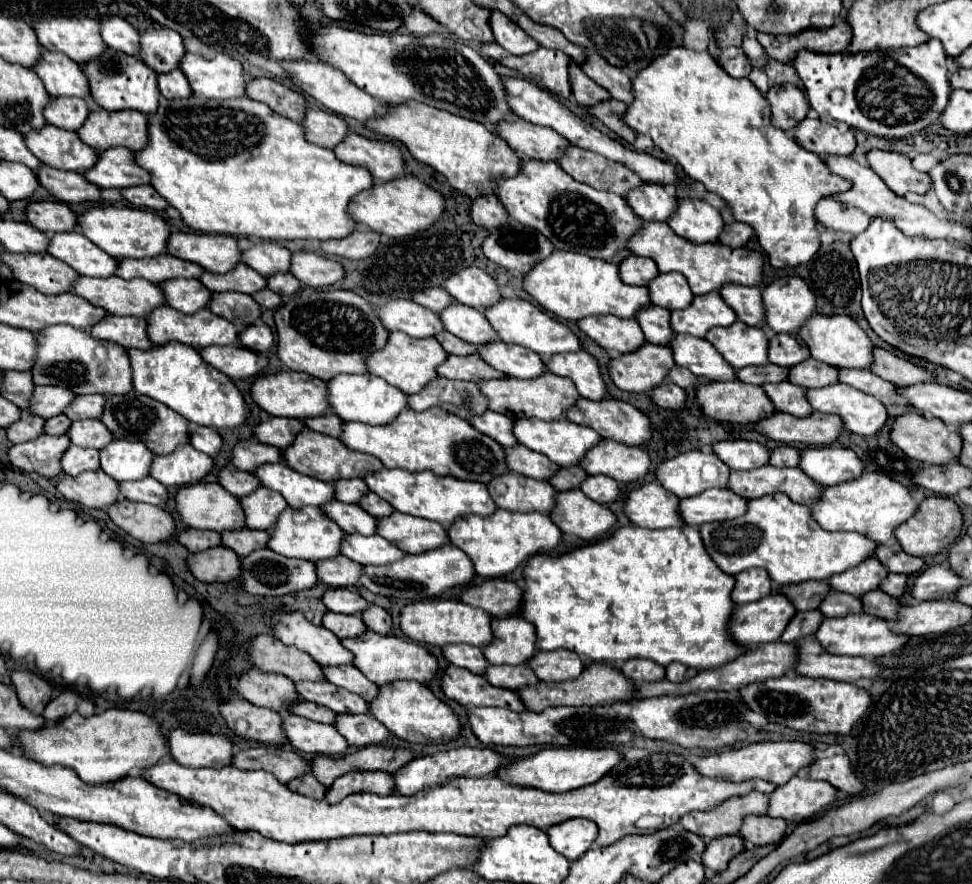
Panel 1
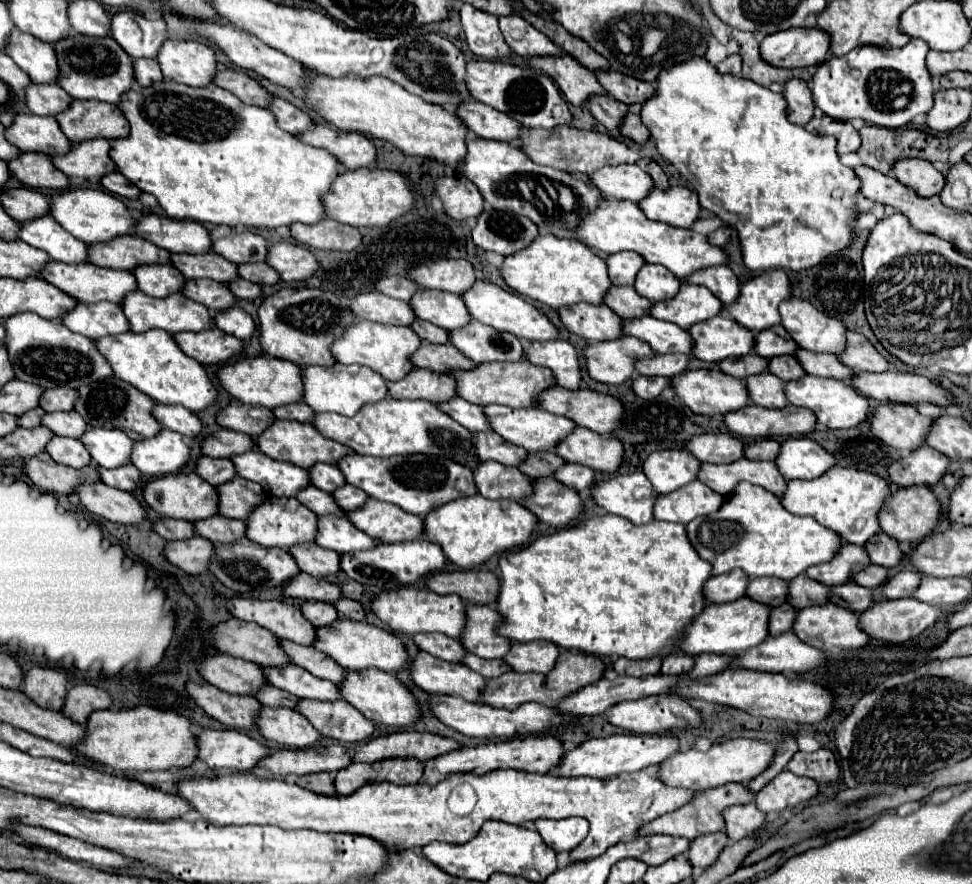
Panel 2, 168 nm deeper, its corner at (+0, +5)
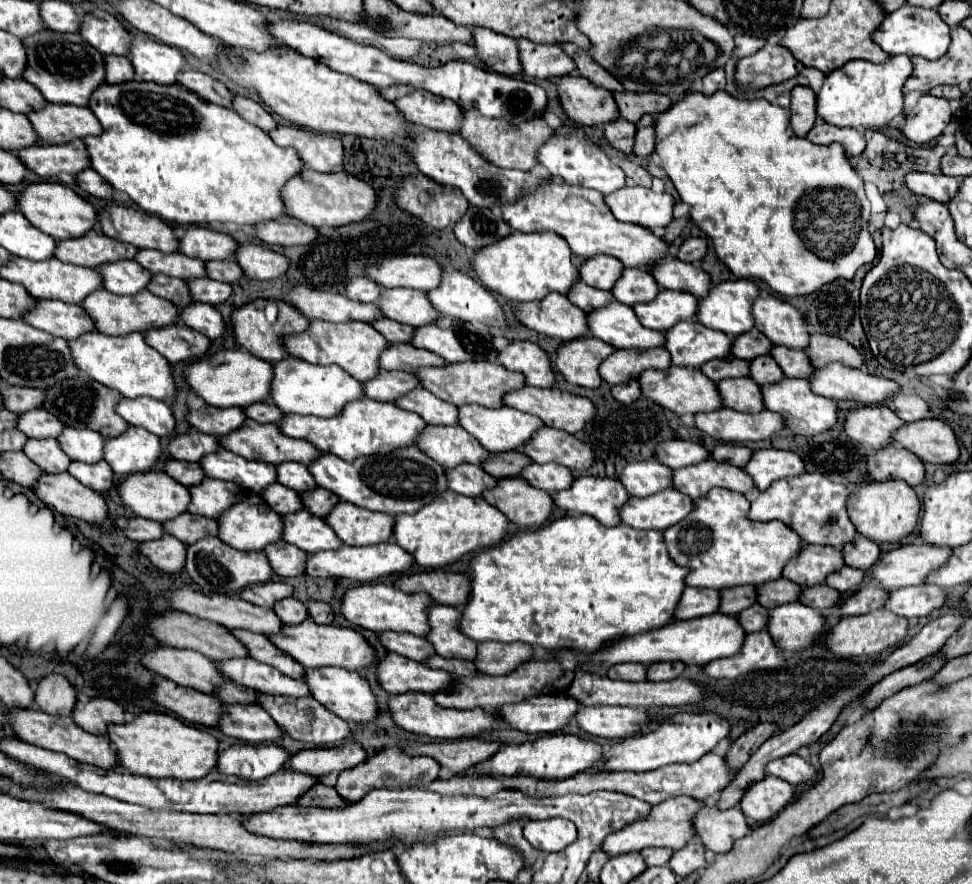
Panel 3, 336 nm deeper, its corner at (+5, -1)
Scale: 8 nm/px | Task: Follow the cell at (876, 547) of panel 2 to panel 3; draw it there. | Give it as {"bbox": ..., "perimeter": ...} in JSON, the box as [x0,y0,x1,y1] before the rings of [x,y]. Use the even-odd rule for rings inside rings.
{"bbox":[844,536,880,570],"perimeter":[[[858,536],[852,544],[844,544],[844,562],[852,568],[870,570],[880,560],[880,546],[864,536]]]}

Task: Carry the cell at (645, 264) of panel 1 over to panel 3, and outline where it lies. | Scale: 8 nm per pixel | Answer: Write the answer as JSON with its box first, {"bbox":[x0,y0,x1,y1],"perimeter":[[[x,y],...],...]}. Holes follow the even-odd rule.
{"bbox":[580,256,624,290],"perimeter":[[[594,256],[592,260],[586,260],[580,266],[580,276],[588,286],[600,288],[600,290],[612,290],[618,278],[624,272],[624,264],[616,260],[614,256]]]}

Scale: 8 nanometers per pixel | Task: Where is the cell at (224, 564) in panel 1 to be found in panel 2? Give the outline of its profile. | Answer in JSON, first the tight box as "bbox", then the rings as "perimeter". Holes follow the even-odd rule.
{"bbox":[163,536,213,574],"perimeter":[[[193,536],[187,540],[167,542],[163,556],[177,568],[187,574],[201,574],[209,566],[209,556],[213,556],[213,544],[201,536]]]}

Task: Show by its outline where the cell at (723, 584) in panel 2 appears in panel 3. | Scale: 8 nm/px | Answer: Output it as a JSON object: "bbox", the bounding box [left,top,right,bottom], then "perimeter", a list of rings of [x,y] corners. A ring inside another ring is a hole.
{"bbox":[676,586,720,620],"perimeter":[[[686,586],[680,604],[676,608],[676,618],[690,620],[690,618],[714,614],[718,612],[718,608],[720,608],[720,590]]]}

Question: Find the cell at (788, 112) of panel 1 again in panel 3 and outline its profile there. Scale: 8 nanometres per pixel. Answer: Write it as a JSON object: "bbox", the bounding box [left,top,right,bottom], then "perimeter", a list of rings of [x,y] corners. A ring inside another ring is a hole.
{"bbox":[790,86,816,136],"perimeter":[[[796,86],[790,94],[790,126],[796,136],[806,136],[816,120],[816,94],[808,86]]]}

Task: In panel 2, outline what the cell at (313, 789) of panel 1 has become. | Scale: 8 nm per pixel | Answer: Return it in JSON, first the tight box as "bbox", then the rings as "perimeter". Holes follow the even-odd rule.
{"bbox":[297,772,337,796],"perimeter":[[[319,772],[319,774],[305,774],[297,778],[297,784],[301,788],[309,788],[313,792],[325,794],[325,796],[335,796],[337,790],[333,786],[333,776],[329,772]]]}

